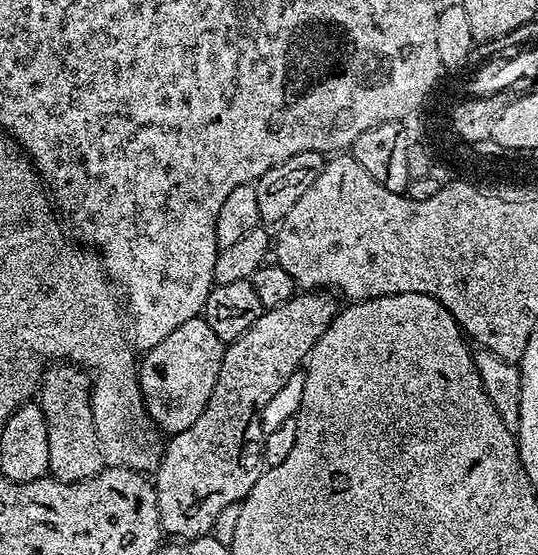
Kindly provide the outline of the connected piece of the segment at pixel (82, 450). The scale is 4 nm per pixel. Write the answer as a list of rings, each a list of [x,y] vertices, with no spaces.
[[[71,362],[52,363],[39,381],[37,403],[45,414],[49,430],[49,473],[61,482],[88,480],[105,467],[105,448],[99,445],[100,429],[95,407],[91,405],[92,388],[92,377]]]

